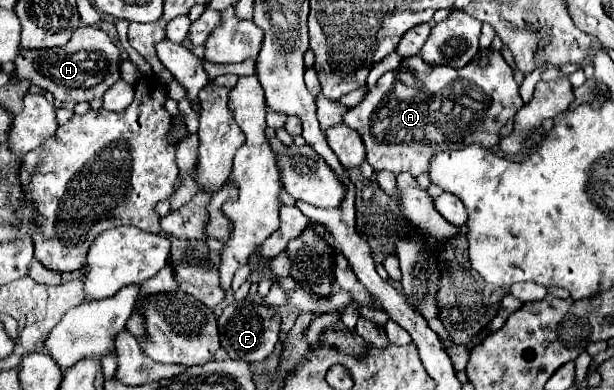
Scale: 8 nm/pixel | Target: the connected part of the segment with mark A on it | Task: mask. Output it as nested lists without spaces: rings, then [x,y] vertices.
[[[485,48],[479,50],[479,58],[473,58],[463,68],[451,68],[451,66],[431,66],[423,62],[423,58],[409,56],[403,58],[401,66],[393,72],[385,72],[373,88],[365,94],[365,98],[349,108],[343,116],[343,122],[359,132],[367,146],[367,162],[375,170],[389,170],[393,174],[399,172],[411,172],[413,176],[419,176],[427,172],[431,156],[437,152],[443,152],[447,148],[459,148],[471,142],[479,142],[487,148],[499,142],[501,128],[517,114],[517,110],[523,106],[523,100],[519,96],[519,86],[513,78],[511,66],[503,60],[499,50]]]

